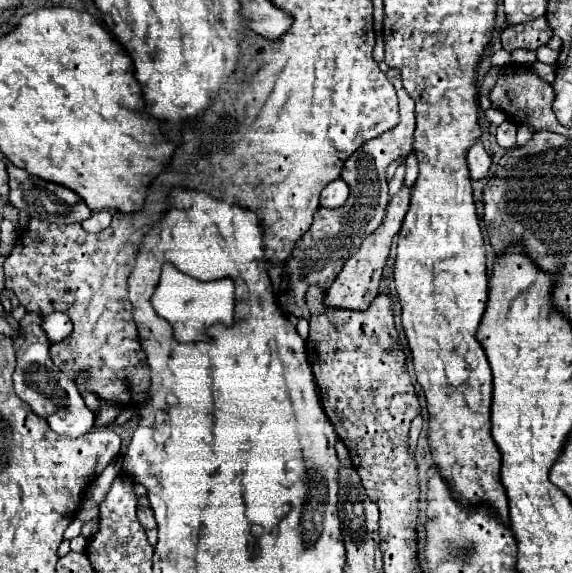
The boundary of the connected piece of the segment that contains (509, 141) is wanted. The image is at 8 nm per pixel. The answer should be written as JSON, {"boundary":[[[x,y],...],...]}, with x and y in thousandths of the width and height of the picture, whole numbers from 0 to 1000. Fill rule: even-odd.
{"boundary":[[[878,213],[867,227],[867,244],[874,255],[881,258],[895,258],[902,255],[902,220],[892,213]]]}

